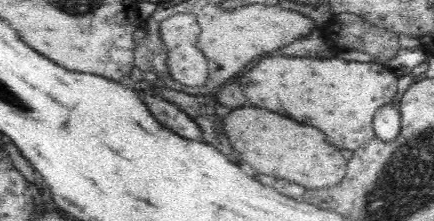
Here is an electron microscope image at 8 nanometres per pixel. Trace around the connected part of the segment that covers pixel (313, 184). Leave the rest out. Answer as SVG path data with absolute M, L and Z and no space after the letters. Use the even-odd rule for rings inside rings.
M239 108L225 116L223 129L243 161L251 164L258 173L285 179L306 189L331 188L347 174L348 160L325 140L325 134L281 114L259 108Z

